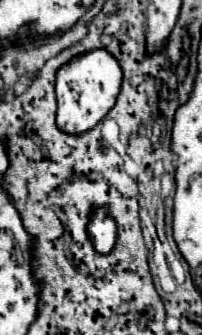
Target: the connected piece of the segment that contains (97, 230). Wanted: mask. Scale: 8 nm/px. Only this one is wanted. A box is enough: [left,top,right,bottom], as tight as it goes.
[88,209,116,253]

